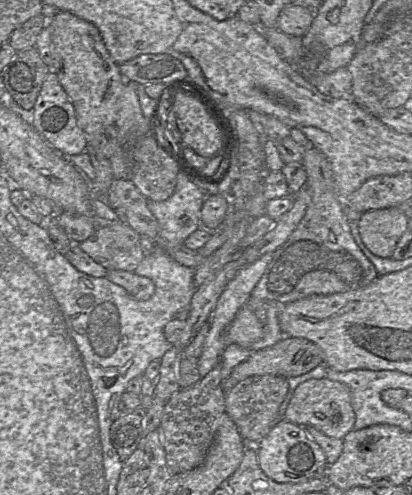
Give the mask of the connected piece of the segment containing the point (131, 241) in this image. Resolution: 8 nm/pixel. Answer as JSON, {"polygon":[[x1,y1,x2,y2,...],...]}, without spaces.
{"polygon":[[120,221,98,226,79,247,107,270,133,272,144,258,139,233]]}

